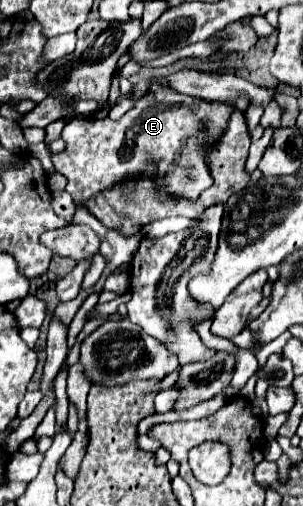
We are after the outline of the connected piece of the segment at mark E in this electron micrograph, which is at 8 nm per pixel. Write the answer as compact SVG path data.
M153 85L151 93L135 103L131 111L127 111L119 121L111 121L109 117L103 119L71 119L61 137L65 139L65 149L61 153L51 155L53 167L67 177L67 191L73 195L75 201L79 199L89 199L97 191L103 191L125 177L133 175L155 175L157 187L163 187L167 193L177 193L181 197L197 199L201 191L213 185L211 173L207 169L207 151L205 145L215 143L223 129L227 129L227 121L231 115L231 107L227 107L221 101L205 101L189 95L181 95L173 91L167 85Z

